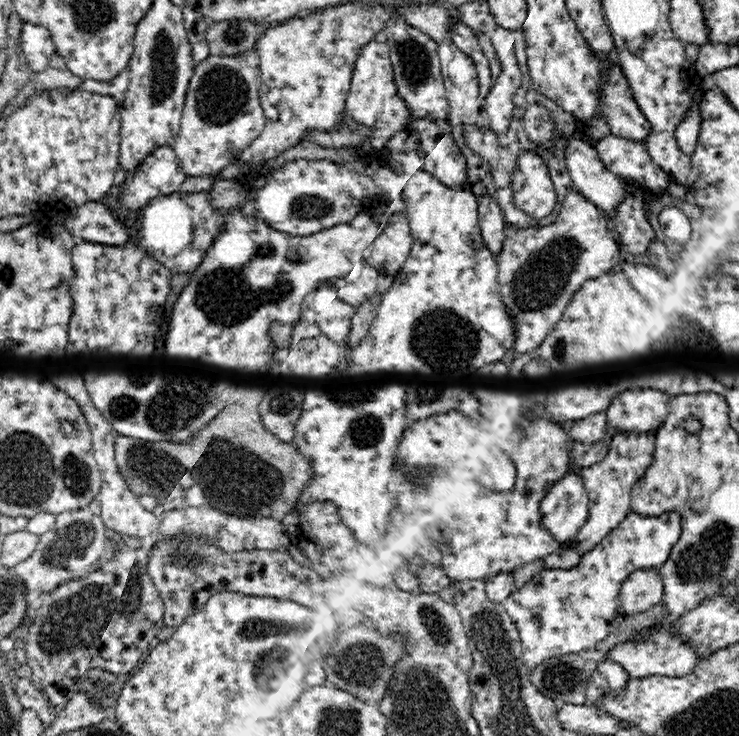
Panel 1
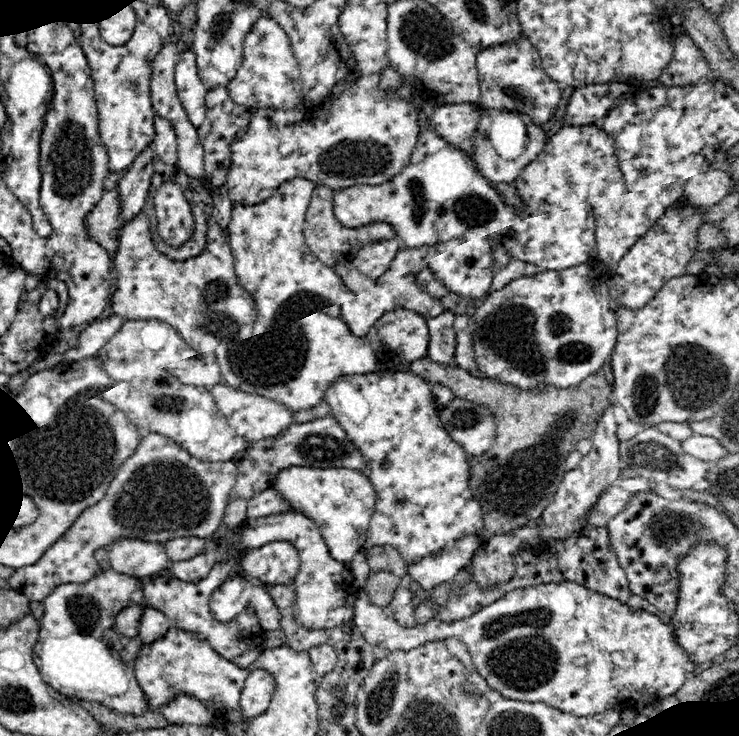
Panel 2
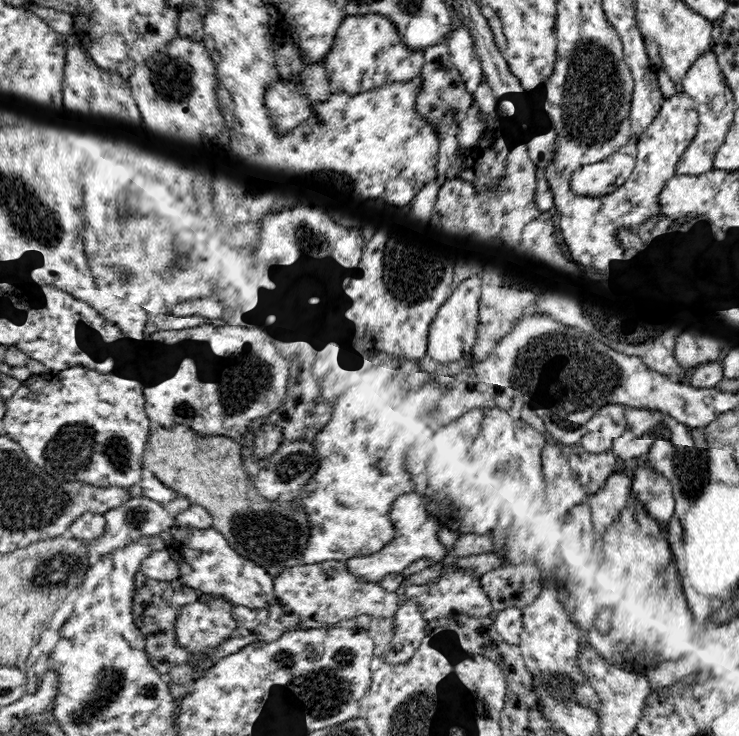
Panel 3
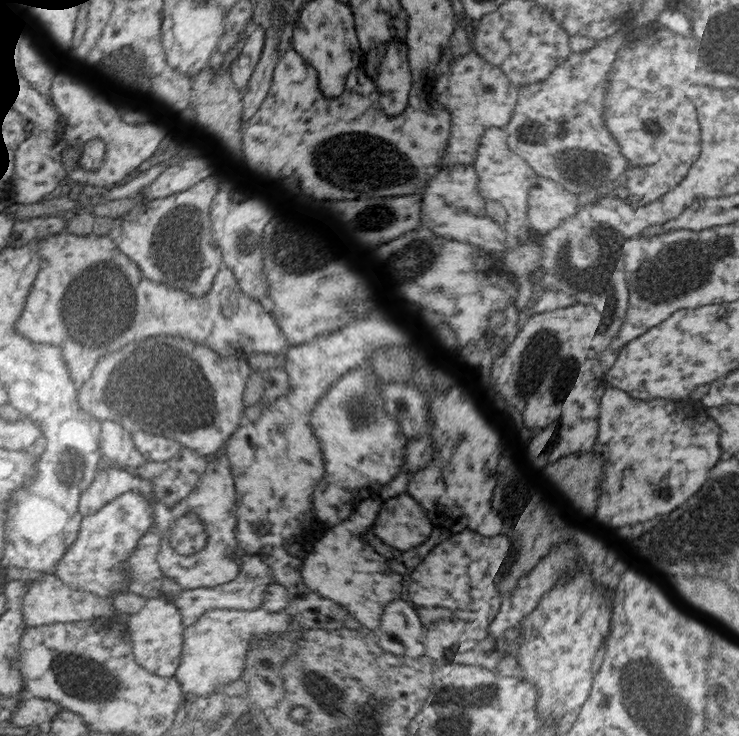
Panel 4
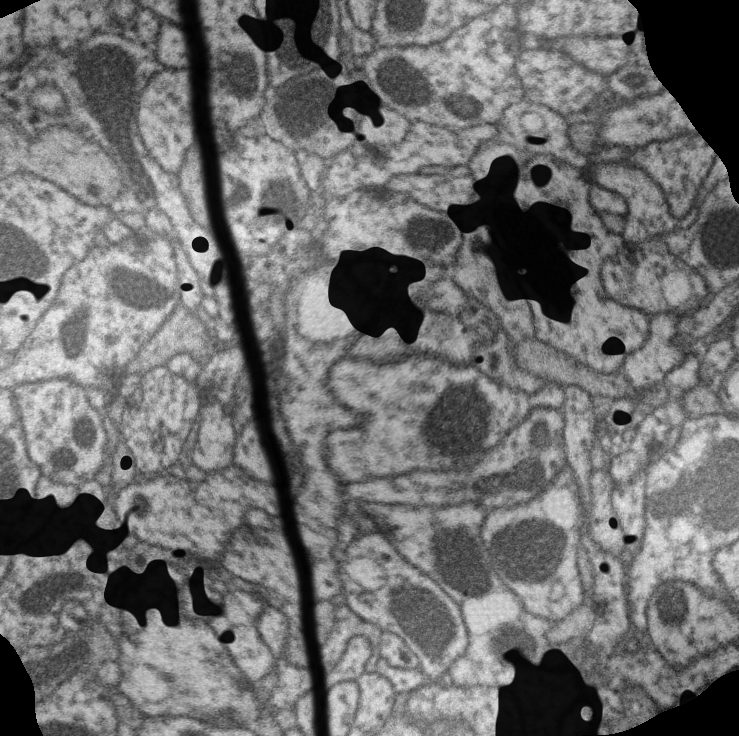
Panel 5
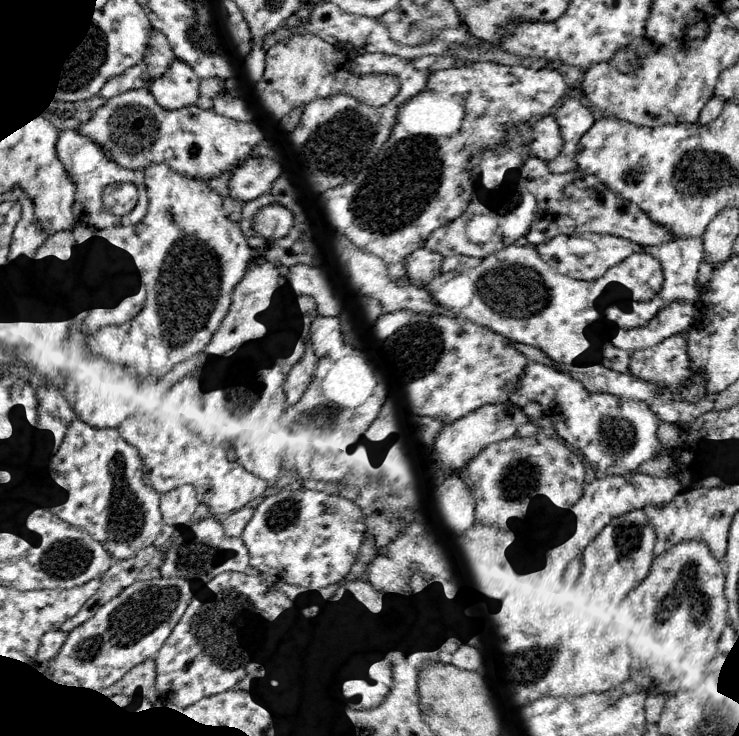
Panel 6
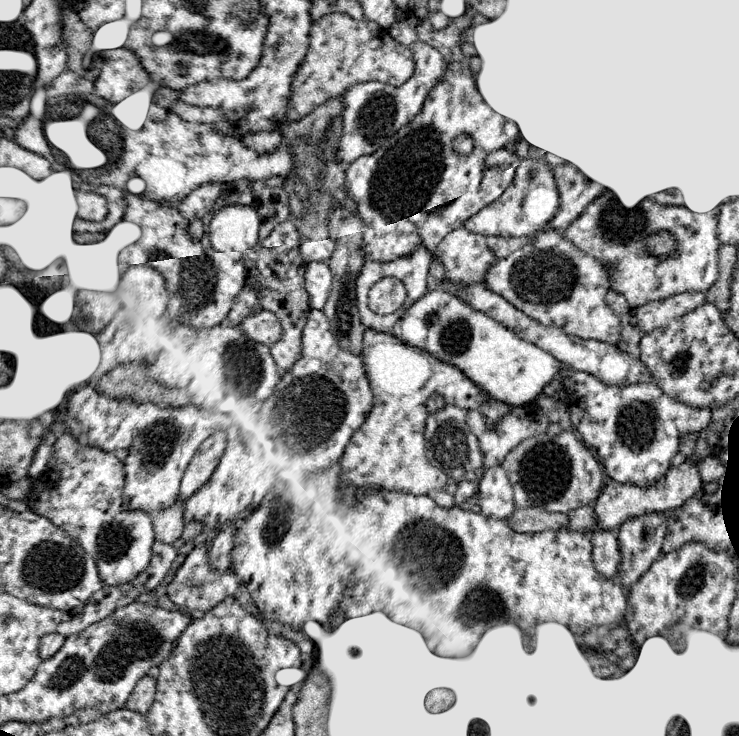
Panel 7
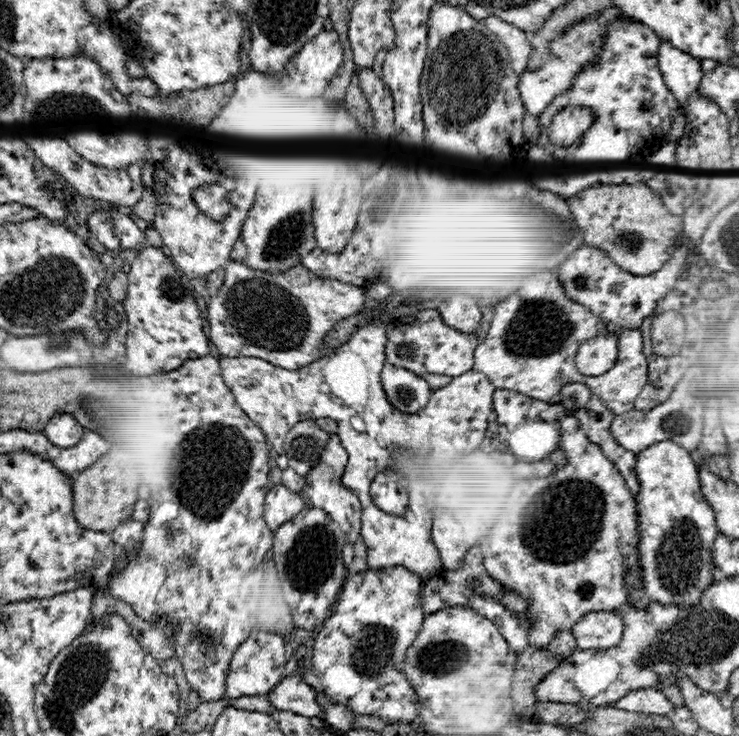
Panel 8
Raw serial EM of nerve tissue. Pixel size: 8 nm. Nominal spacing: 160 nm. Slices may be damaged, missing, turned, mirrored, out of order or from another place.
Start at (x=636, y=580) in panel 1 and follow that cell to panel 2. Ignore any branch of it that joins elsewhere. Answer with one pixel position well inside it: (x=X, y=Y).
(x=183, y=710)

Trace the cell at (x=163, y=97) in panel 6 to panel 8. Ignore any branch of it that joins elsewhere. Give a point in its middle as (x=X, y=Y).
(x=573, y=51)

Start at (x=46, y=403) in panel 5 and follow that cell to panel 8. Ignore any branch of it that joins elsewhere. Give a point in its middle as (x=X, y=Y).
(x=294, y=694)

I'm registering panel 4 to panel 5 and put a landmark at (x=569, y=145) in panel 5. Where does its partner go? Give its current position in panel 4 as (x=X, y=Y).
(x=449, y=74)

